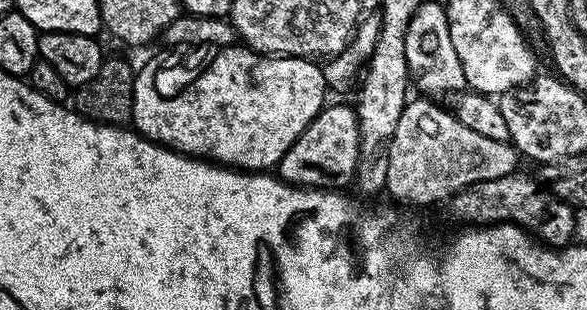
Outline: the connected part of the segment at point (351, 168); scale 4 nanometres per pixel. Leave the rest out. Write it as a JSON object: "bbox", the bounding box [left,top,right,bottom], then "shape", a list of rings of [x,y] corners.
{"bbox":[276,104,361,190],"shape":[[[333,104],[322,108],[319,115],[295,138],[291,150],[283,154],[283,158],[277,164],[276,175],[286,184],[293,184],[296,188],[323,188],[326,190],[345,190],[345,187],[354,183],[357,174],[357,161],[361,158],[361,135],[359,134],[359,122],[356,111],[345,104]]]}

